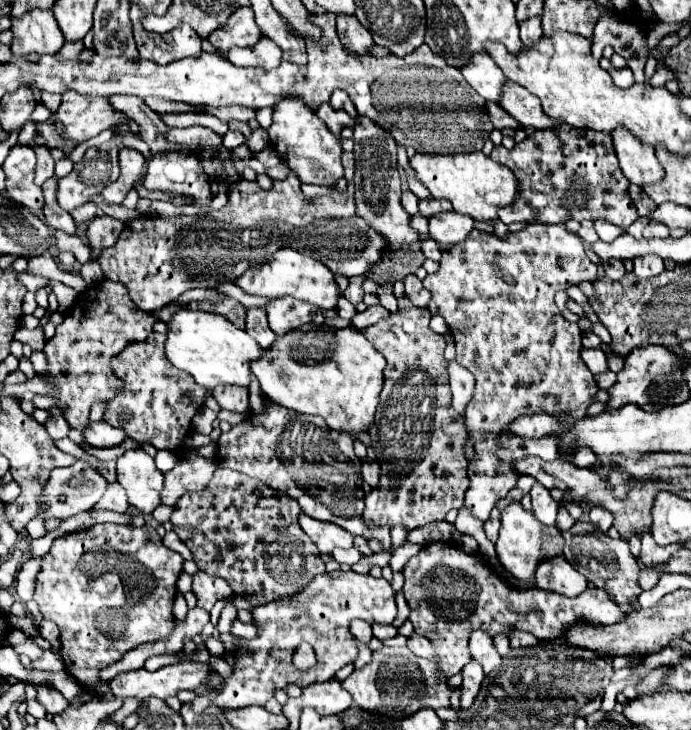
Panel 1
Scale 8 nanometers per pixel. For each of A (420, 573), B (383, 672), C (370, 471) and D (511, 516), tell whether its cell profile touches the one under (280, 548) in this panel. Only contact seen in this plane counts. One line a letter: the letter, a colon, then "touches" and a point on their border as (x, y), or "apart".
A: apart
B: apart
C: apart
D: apart

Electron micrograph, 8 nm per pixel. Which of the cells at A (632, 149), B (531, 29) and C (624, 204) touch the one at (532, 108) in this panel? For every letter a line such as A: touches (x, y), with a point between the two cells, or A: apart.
A: apart
B: apart
C: touches (547, 128)

